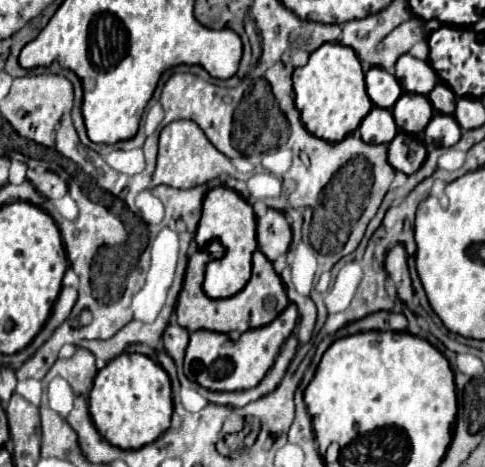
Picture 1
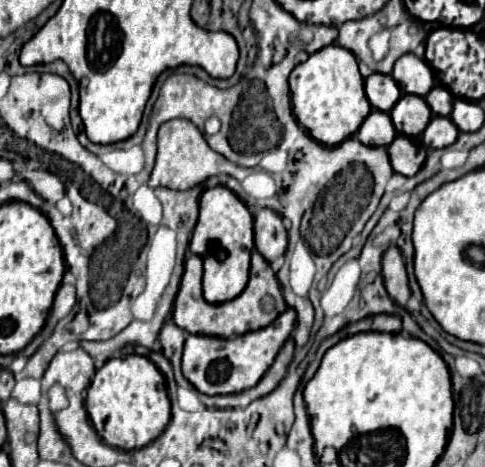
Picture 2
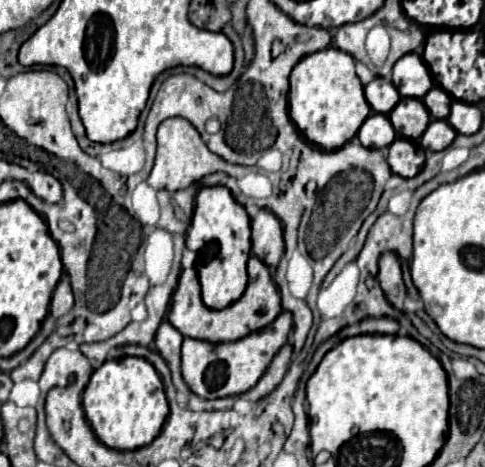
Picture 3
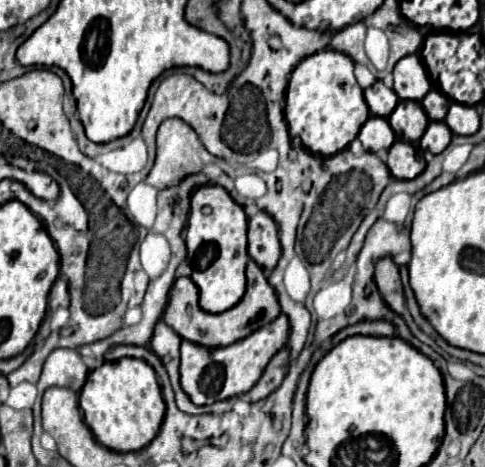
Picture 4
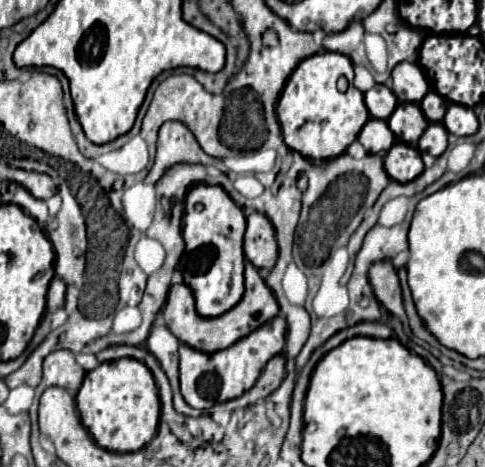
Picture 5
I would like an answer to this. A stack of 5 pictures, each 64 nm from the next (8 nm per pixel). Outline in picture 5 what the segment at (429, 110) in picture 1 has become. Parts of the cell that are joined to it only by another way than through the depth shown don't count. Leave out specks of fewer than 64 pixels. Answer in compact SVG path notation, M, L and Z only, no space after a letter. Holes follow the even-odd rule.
M402 102L396 106L392 116L388 118L388 126L394 132L398 142L416 146L418 138L422 136L424 128L428 126L428 120L424 120L424 112L420 112L418 104Z

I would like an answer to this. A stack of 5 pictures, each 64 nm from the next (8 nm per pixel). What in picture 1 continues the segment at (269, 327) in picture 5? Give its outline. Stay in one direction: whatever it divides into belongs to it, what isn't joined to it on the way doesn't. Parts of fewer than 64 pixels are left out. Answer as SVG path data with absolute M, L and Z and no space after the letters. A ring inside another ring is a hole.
M290 302L288 308L270 324L254 328L254 330L246 330L238 336L212 332L212 330L196 330L190 334L190 344L188 344L186 360L184 360L184 372L192 382L198 382L200 386L208 390L234 392L234 390L254 388L272 368L284 340L296 328L296 320L298 320L298 308L296 304Z

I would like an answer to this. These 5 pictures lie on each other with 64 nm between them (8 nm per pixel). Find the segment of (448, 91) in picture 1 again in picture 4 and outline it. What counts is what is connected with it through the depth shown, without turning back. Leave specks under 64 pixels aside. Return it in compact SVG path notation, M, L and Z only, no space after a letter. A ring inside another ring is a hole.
M440 90L428 92L428 96L424 96L424 100L422 100L422 106L430 120L444 120L450 104L452 104L452 100L448 100L448 96L444 96Z

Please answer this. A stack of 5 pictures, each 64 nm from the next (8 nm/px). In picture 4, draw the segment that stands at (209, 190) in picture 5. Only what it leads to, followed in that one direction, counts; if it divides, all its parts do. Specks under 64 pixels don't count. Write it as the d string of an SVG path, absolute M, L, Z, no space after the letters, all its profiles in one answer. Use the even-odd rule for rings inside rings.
M200 186L192 194L190 218L186 228L188 258L192 258L190 278L200 290L200 306L206 312L224 312L240 302L246 290L248 220L244 208L236 204L222 186Z

